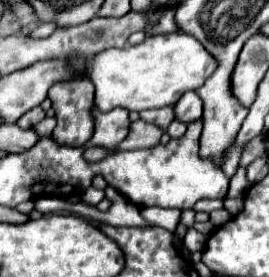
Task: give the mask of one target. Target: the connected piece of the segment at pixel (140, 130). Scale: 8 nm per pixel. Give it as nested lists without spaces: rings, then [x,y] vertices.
[[[133,121],[131,123],[131,131],[129,135],[117,146],[116,151],[128,151],[135,149],[145,149],[145,147],[153,147],[159,143],[161,135],[165,131],[155,127],[153,123],[145,123],[145,121]]]

